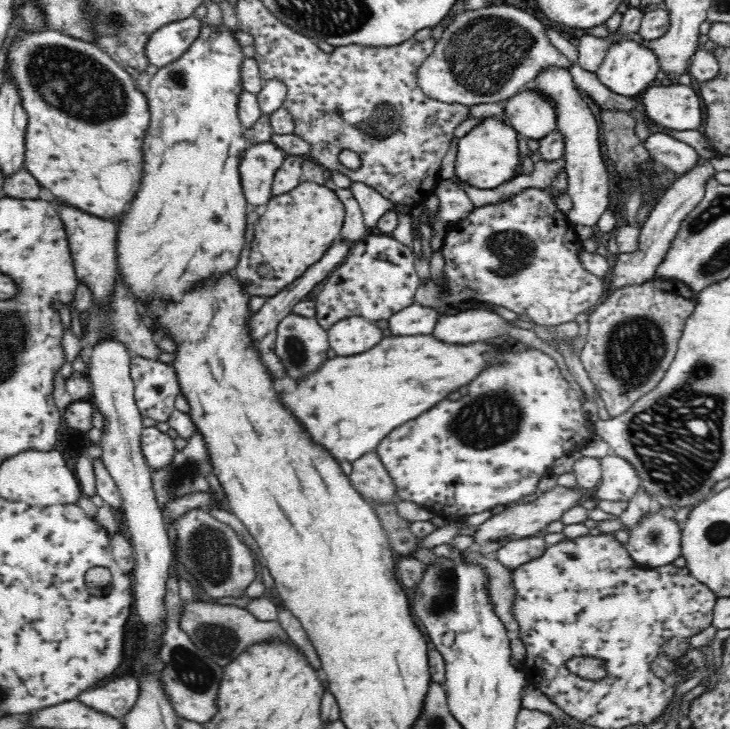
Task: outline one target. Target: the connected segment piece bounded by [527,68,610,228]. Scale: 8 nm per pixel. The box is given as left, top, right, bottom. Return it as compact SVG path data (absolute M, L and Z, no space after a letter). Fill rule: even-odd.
M548 68L548 70L544 70L534 82L529 83L527 86L536 87L542 93L546 93L554 101L554 107L558 109L558 129L566 137L566 152L564 152L564 157L566 157L565 175L567 177L567 192L572 200L572 208L568 212L565 212L565 215L572 226L580 224L580 226L591 226L594 228L594 226L597 226L600 218L602 218L602 214L606 212L608 204L610 204L608 201L608 193L610 192L609 174L600 153L596 116L594 116L587 100L584 100L584 97L581 96L568 70L564 70L563 68Z

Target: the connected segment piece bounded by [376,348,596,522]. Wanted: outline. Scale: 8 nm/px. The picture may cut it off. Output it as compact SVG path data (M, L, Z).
M532 348L526 352L506 352L506 364L500 364L498 368L490 368L486 370L474 384L470 384L468 388L468 396L464 396L460 402L440 402L436 408L428 410L426 414L418 416L414 422L406 422L393 432L390 432L386 438L376 448L376 452L380 456L381 462L386 466L391 479L396 487L396 498L398 500L408 500L430 508L436 517L449 520L463 520L472 516L472 514L482 514L486 510L492 510L500 504L509 506L523 500L533 499L539 494L540 480L550 473L554 466L554 462L562 458L569 452L581 451L586 443L596 434L595 424L588 423L584 414L581 396L575 393L568 385L568 382L562 377L556 361L543 351Z

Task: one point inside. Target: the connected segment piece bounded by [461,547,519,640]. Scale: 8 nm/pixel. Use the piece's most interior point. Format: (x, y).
(499, 589)

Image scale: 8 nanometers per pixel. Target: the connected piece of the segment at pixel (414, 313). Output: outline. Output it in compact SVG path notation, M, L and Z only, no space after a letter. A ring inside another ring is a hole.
M418 303L411 304L396 312L389 321L389 329L396 336L416 336L416 334L432 334L439 318L438 311Z

